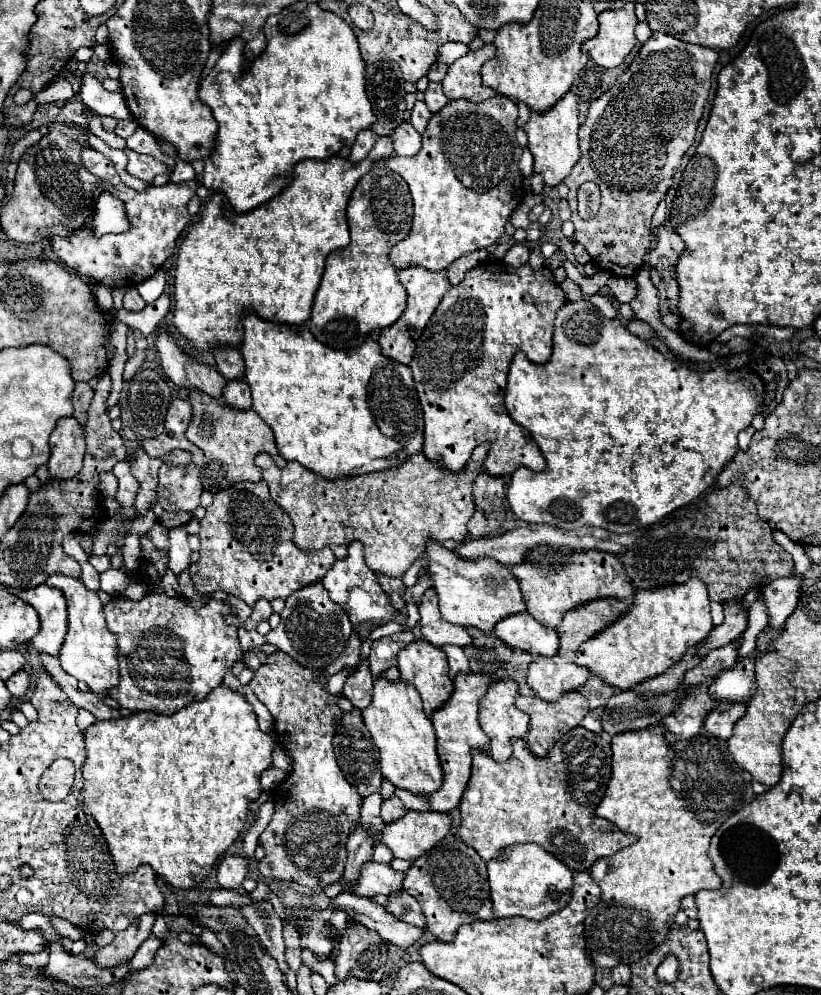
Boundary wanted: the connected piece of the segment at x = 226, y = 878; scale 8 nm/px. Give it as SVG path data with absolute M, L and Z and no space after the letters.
M228 855L216 869L216 883L222 889L238 889L248 873L246 859L240 855Z

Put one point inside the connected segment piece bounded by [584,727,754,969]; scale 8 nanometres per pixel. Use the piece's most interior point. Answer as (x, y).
(672, 798)

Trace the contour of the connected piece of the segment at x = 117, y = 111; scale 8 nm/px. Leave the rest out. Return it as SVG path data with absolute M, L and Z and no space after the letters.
M84 73L80 87L80 97L88 109L98 113L100 117L112 117L116 121L132 121L132 113L128 111L126 99L122 97L122 91L110 93L102 87L98 79L94 79L90 73Z

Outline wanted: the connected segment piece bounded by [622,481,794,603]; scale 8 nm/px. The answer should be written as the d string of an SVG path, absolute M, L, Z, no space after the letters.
M734 481L728 489L708 493L706 501L696 511L686 513L686 517L682 517L682 521L666 521L666 523L660 523L658 527L654 527L650 533L646 533L638 541L638 545L634 549L630 549L630 553L626 553L622 557L622 563L626 565L628 577L636 589L662 587L668 583L672 583L672 585L684 583L688 579L688 575L696 575L708 585L710 601L718 601L718 603L742 601L744 595L754 585L764 583L764 579L776 581L780 577L794 575L792 555L786 553L774 541L770 525L756 515L756 505L746 497L744 489L740 487L740 481Z

